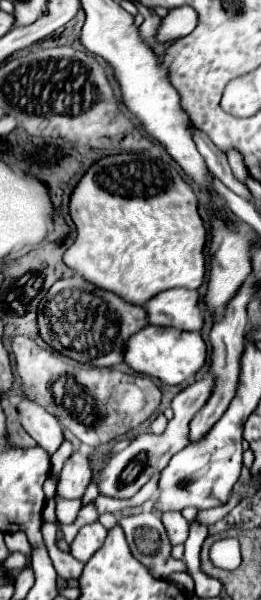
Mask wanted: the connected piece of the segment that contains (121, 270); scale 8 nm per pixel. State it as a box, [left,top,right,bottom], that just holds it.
[64,151,208,305]

